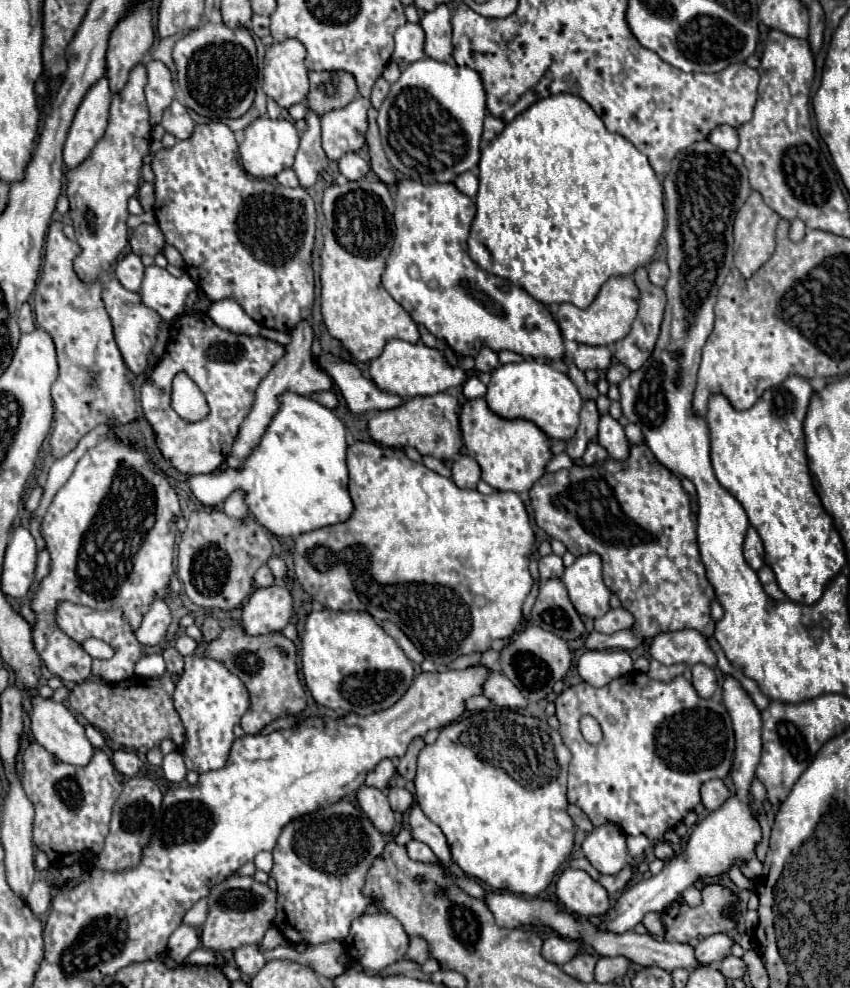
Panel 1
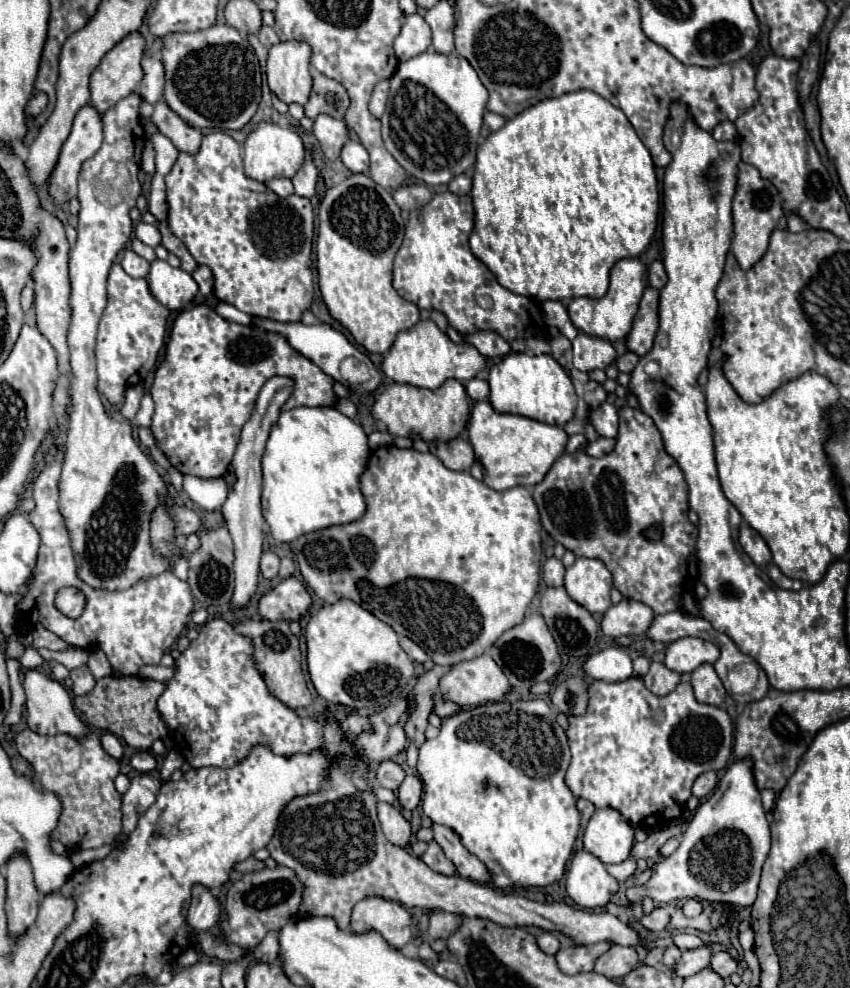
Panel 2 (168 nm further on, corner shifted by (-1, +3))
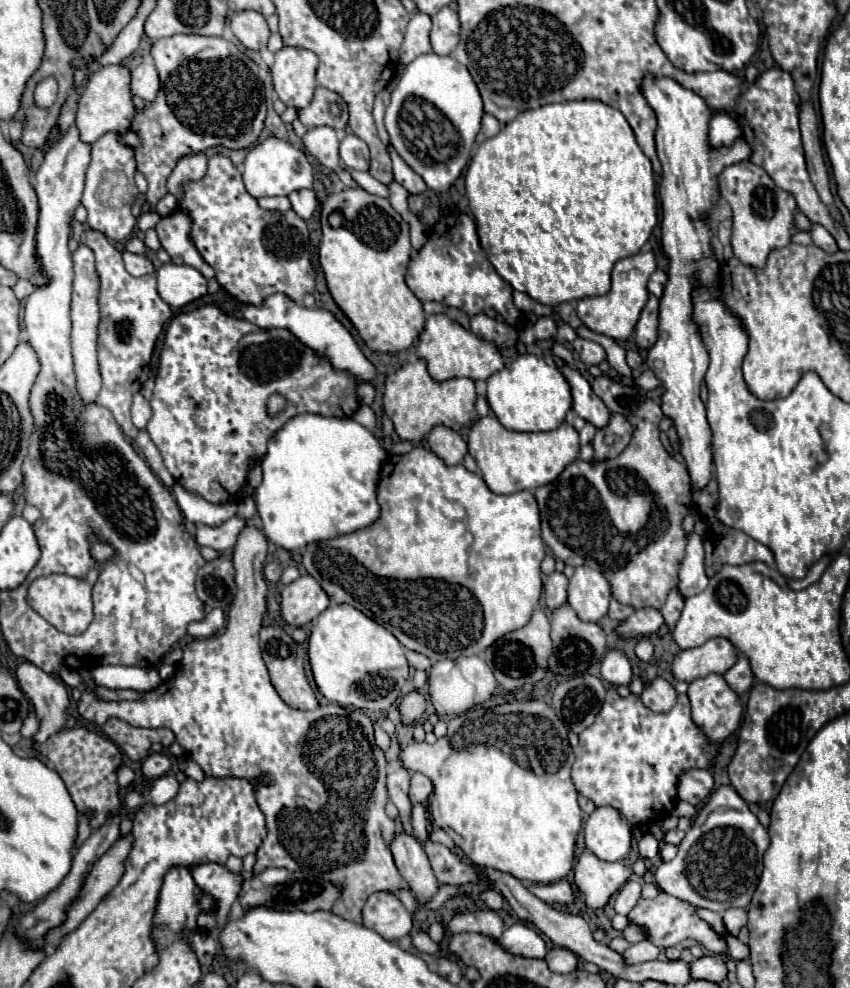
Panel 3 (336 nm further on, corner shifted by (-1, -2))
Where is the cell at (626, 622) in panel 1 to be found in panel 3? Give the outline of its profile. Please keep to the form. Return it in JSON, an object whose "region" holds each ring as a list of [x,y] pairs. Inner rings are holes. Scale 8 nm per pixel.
{"region":[[[642,607],[634,615],[630,615],[616,629],[616,633],[620,639],[628,639],[632,635],[650,635],[650,633],[656,633],[662,623],[664,623],[664,619],[662,619],[662,613],[658,609]]]}

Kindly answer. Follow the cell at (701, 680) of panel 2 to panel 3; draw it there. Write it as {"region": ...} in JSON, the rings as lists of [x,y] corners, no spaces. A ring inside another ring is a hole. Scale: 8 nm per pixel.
{"region":[[[708,675],[708,677],[692,681],[690,689],[688,689],[688,699],[690,699],[690,707],[692,707],[692,721],[704,731],[704,735],[710,739],[710,743],[722,745],[732,733],[738,731],[744,709],[738,701],[738,695],[734,691],[730,691],[730,687],[722,675]]]}

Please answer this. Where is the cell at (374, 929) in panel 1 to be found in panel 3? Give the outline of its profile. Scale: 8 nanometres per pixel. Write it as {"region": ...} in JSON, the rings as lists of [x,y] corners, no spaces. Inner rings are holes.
{"region":[[[390,891],[372,893],[364,905],[362,917],[368,929],[378,931],[388,941],[396,941],[412,929],[412,915]]]}

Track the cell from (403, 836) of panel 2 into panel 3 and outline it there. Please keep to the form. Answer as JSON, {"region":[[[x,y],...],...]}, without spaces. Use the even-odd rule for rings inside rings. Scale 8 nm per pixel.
{"region":[[[398,833],[394,841],[390,843],[390,847],[392,847],[396,867],[402,873],[402,877],[406,879],[416,901],[428,903],[436,895],[440,883],[432,873],[428,855],[422,849],[422,845],[414,837],[406,833]]]}

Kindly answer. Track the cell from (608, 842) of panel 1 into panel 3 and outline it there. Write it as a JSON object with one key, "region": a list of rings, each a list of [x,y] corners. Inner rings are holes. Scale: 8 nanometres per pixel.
{"region":[[[596,807],[584,823],[586,847],[604,861],[622,861],[630,851],[630,825],[614,807]]]}

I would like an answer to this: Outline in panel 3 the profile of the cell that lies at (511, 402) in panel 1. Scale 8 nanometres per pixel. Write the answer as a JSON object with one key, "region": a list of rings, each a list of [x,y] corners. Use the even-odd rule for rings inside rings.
{"region":[[[520,355],[486,381],[488,405],[498,421],[510,431],[552,431],[562,425],[572,407],[570,387],[558,367],[548,365],[536,355]]]}

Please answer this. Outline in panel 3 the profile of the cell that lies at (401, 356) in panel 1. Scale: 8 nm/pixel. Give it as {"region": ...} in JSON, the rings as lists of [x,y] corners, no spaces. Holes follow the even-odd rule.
{"region":[[[430,315],[426,321],[426,329],[416,341],[416,353],[418,357],[428,361],[428,373],[436,381],[454,379],[454,377],[470,377],[470,379],[488,379],[494,371],[504,367],[504,355],[502,349],[496,347],[490,341],[484,341],[482,337],[474,335],[472,331],[464,329],[460,323],[452,321],[448,315]]]}

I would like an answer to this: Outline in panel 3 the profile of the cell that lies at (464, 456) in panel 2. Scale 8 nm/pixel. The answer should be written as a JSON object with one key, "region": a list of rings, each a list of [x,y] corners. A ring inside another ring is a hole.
{"region":[[[442,425],[434,427],[434,429],[428,433],[426,441],[428,441],[430,449],[432,449],[438,457],[442,457],[448,465],[458,465],[458,463],[462,463],[464,455],[468,453],[466,441],[462,439],[462,435],[460,435],[458,431],[454,431],[454,429],[450,429],[450,427],[442,427]]]}

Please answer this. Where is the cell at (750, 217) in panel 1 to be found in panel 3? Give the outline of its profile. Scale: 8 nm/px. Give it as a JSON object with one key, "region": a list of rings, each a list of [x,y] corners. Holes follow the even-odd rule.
{"region":[[[742,161],[730,167],[724,167],[718,175],[718,187],[722,197],[730,203],[732,215],[731,247],[734,255],[750,267],[762,269],[766,265],[768,253],[774,249],[786,247],[792,237],[800,231],[796,227],[794,215],[798,211],[794,197],[788,191],[782,191],[770,175],[752,161]]]}

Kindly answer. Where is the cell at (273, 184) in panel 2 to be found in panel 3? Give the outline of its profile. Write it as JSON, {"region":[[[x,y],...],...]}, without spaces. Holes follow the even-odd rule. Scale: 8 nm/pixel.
{"region":[[[262,197],[262,199],[258,199],[258,205],[266,211],[280,211],[280,213],[290,209],[288,197]]]}

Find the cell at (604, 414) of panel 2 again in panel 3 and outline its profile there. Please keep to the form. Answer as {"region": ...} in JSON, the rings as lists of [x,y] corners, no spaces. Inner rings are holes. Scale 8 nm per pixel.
{"region":[[[562,365],[560,367],[564,379],[568,381],[570,389],[572,389],[572,409],[588,423],[596,425],[598,429],[604,427],[610,419],[610,411],[608,407],[602,403],[602,399],[598,399],[598,395],[594,395],[590,383],[570,365]]]}

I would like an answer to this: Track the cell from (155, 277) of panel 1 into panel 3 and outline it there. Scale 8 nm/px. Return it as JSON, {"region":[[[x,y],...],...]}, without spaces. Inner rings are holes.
{"region":[[[166,263],[158,271],[158,293],[172,307],[180,309],[206,295],[208,281],[190,265]]]}

